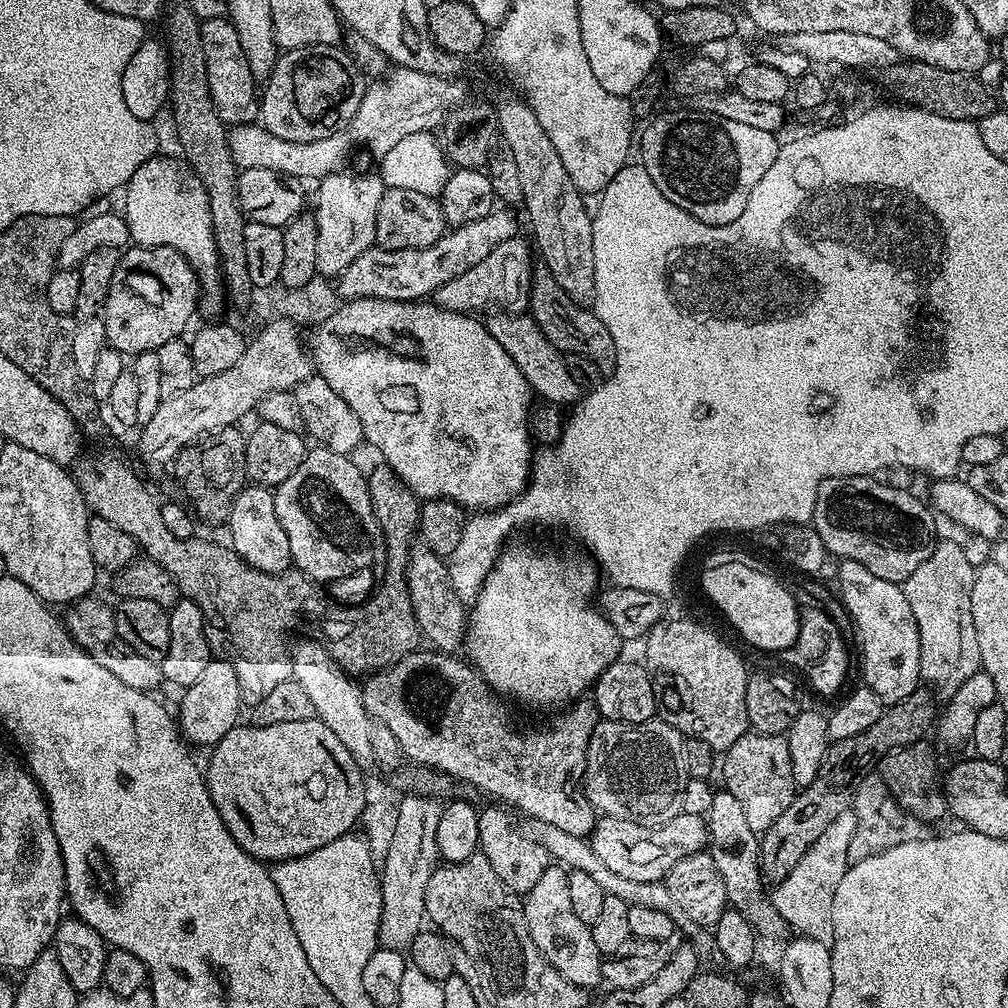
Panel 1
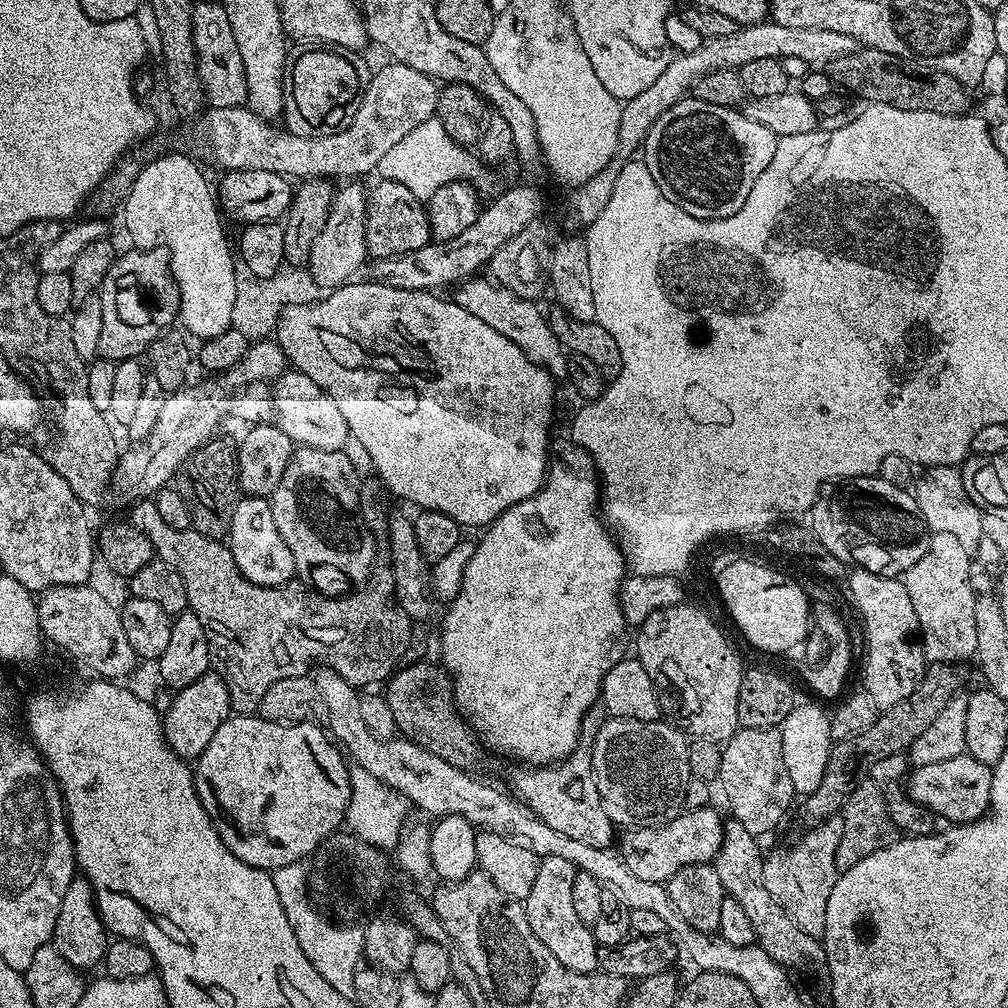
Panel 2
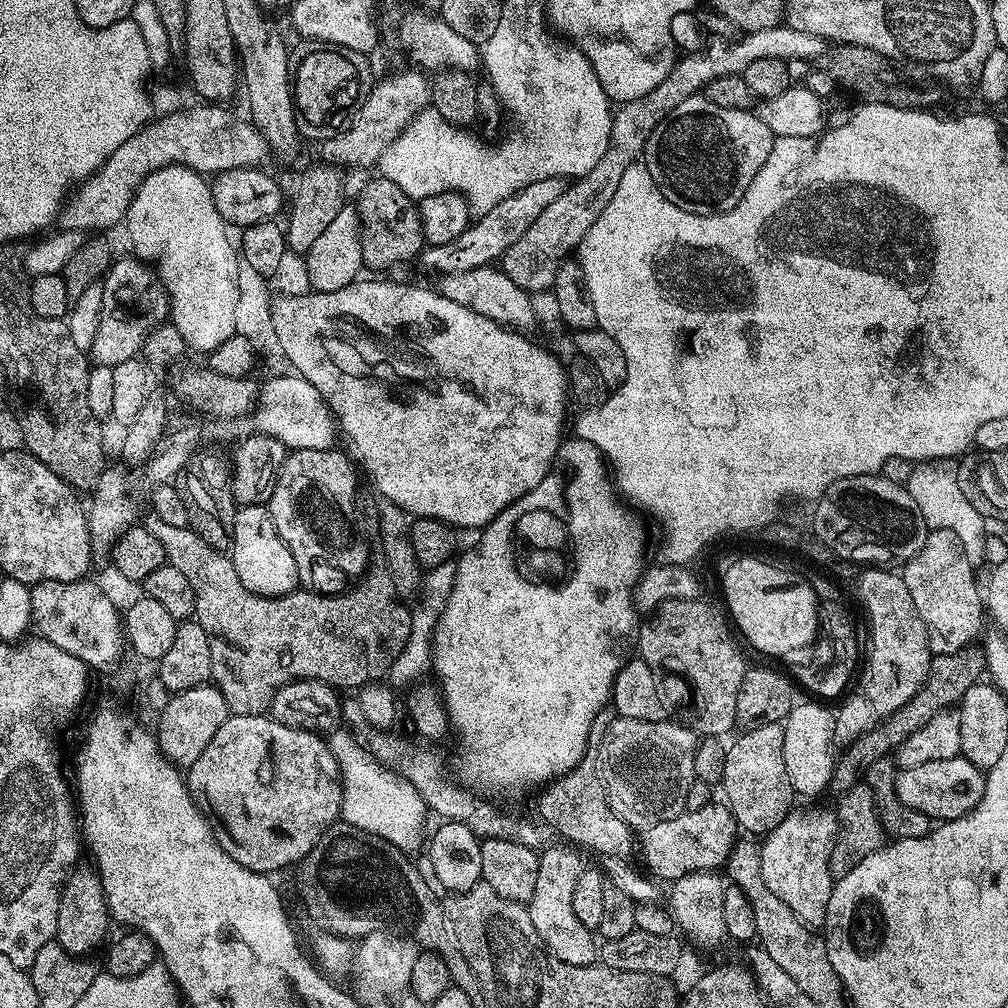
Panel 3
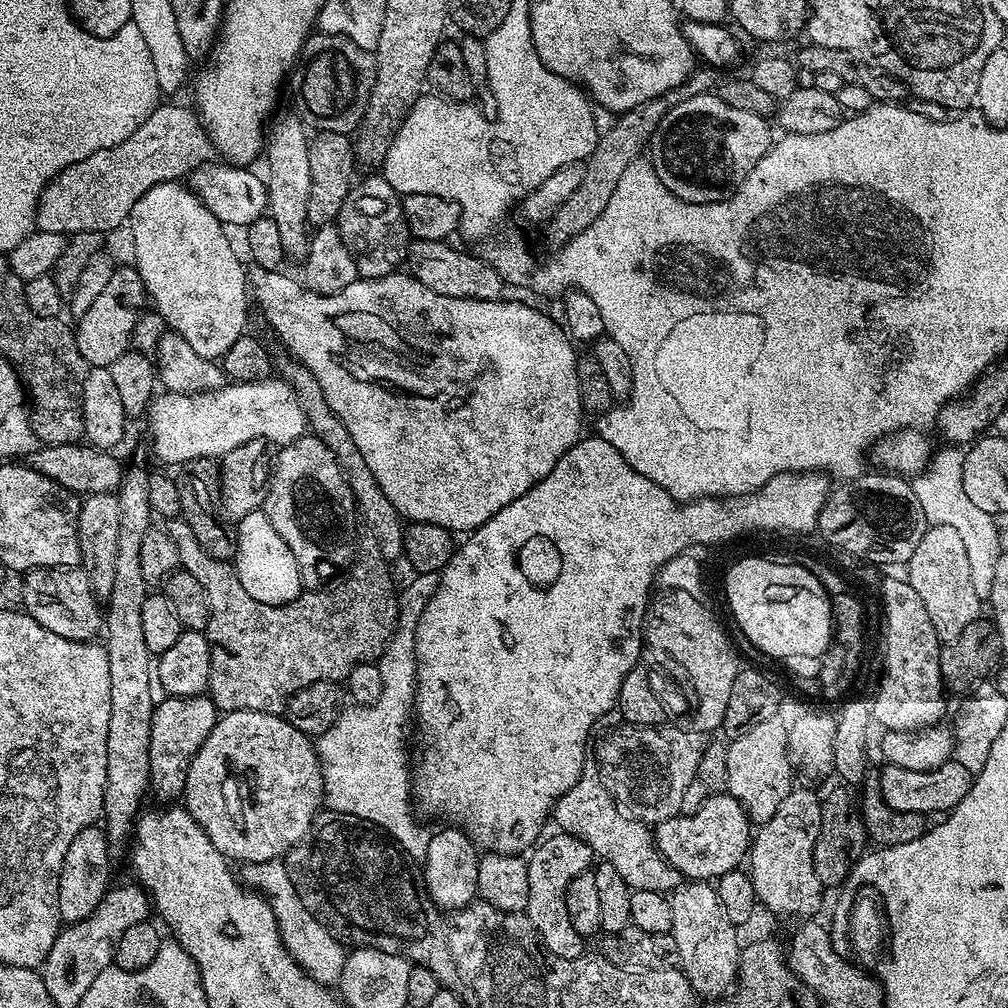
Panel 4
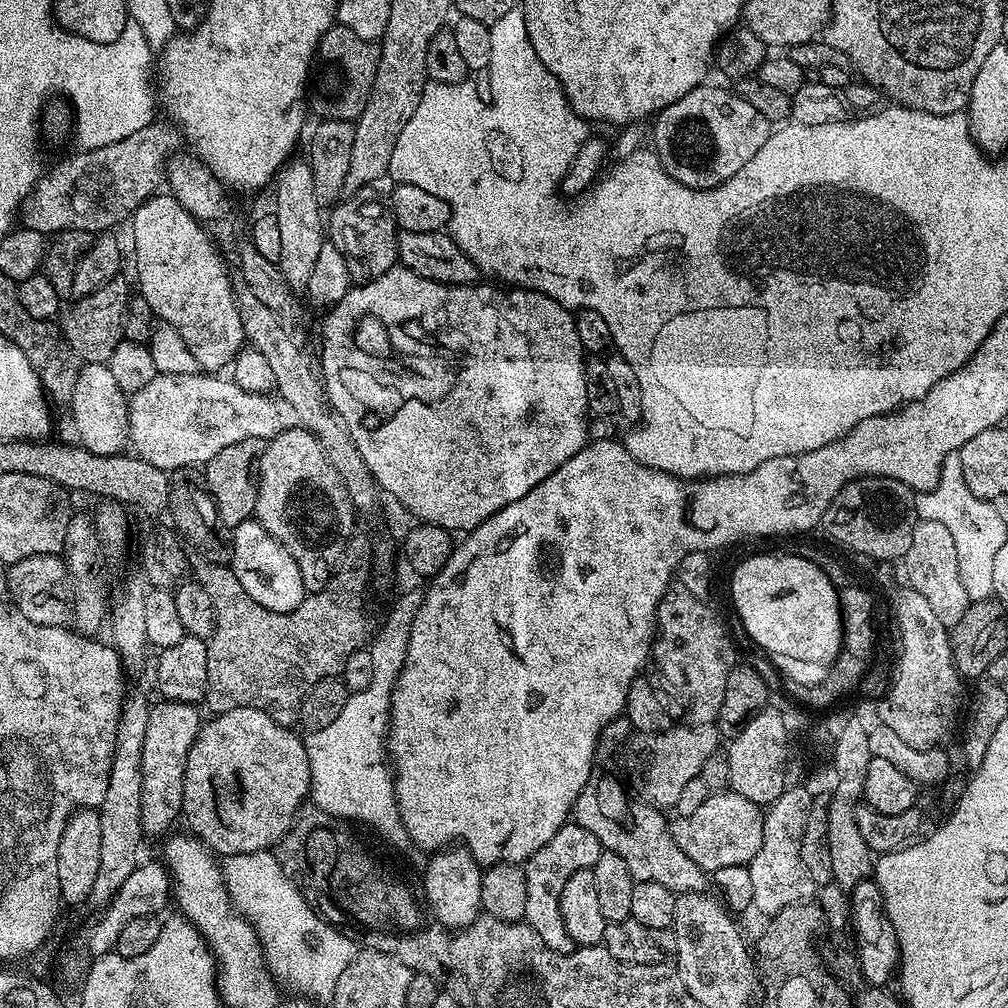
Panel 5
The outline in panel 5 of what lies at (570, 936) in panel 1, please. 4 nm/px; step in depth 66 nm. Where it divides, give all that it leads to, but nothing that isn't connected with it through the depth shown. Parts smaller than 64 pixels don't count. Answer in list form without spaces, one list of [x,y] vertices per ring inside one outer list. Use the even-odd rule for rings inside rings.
[[[569,822],[561,826],[558,834],[546,842],[546,846],[539,848],[531,858],[523,865],[526,878],[526,914],[523,923],[528,924],[558,954],[570,954],[574,945],[570,934],[566,934],[566,926],[562,923],[562,910],[560,899],[562,898],[562,886],[566,886],[566,878],[583,868],[591,868],[594,862],[598,862],[602,849],[598,838],[590,834],[581,824]]]

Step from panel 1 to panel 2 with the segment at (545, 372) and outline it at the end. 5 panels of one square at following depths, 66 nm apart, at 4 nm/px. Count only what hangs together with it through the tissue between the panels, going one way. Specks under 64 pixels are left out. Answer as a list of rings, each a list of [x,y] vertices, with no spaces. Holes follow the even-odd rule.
[[[469,278],[459,285],[458,291],[460,293],[455,293],[454,296],[456,304],[470,310],[470,314],[474,314],[474,318],[482,318],[482,322],[486,322],[486,326],[494,326],[494,330],[498,330],[498,334],[513,340],[526,355],[531,356],[533,360],[547,368],[553,377],[567,377],[568,356],[566,349],[560,339],[556,337],[549,317],[545,313],[544,317],[540,313],[539,306],[531,304],[531,299],[517,296],[511,289],[496,283],[491,278],[480,279]]]

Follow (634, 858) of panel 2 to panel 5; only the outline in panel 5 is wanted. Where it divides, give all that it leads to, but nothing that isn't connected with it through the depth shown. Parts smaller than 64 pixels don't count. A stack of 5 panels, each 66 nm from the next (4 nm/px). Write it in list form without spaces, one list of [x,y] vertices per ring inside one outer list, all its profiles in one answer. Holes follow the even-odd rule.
[[[731,790],[709,794],[706,802],[689,816],[676,816],[671,821],[670,831],[678,850],[690,858],[704,872],[715,874],[722,866],[748,864],[762,846],[765,809],[759,804],[742,798]]]

